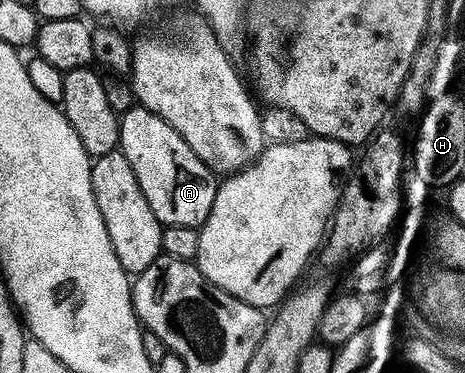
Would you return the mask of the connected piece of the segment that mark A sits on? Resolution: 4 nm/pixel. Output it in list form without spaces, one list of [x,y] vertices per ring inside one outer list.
[[[139,105],[125,113],[123,110],[118,149],[129,160],[138,178],[139,189],[163,226],[199,226],[204,223],[216,194],[215,174],[164,119]]]

